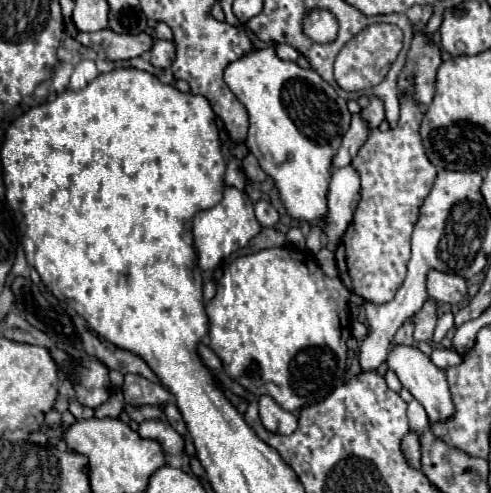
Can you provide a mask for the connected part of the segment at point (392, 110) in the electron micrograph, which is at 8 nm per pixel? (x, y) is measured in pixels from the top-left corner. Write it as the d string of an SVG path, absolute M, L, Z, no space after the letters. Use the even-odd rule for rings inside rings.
M397 57L391 65L391 75L387 75L379 85L375 85L365 95L377 95L385 103L385 115L389 119L389 127L397 127L399 121L399 97L397 97L397 75L405 63L405 57Z

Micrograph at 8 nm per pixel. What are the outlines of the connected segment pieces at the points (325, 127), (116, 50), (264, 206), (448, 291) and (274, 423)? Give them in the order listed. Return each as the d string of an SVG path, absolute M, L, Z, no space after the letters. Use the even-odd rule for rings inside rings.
M273 47L253 49L231 61L223 77L249 113L251 125L245 145L257 157L261 169L275 181L289 215L307 223L323 221L331 157L351 121L347 101L313 69L279 59Z
M103 29L97 33L79 33L75 39L85 47L95 49L99 55L105 55L105 59L109 61L125 61L139 57L153 45L153 39L147 33L121 35L111 29Z
M257 201L255 215L257 215L257 221L261 223L261 227L273 227L279 221L279 213L275 211L275 207L269 201Z
M429 271L427 273L427 293L435 301L459 305L461 299L467 295L467 285L463 277L441 273L441 271Z
M263 395L259 399L259 415L267 431L279 433L279 435L291 435L297 429L297 417L285 409L281 409L269 395Z

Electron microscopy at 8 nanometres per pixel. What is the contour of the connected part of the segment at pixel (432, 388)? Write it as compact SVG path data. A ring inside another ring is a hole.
M393 345L389 355L387 355L387 365L389 369L393 369L401 381L401 385L405 389L411 391L411 395L425 407L427 415L431 421L441 421L447 419L449 415L453 415L453 403L451 403L451 395L449 395L449 385L445 379L445 373L441 369L437 369L433 365L433 361L419 351L417 347L407 347L407 345Z

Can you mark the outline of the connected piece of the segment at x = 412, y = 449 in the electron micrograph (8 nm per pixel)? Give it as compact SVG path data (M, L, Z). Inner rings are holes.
M409 431L401 441L401 451L407 463L415 469L421 469L421 437L415 431Z

